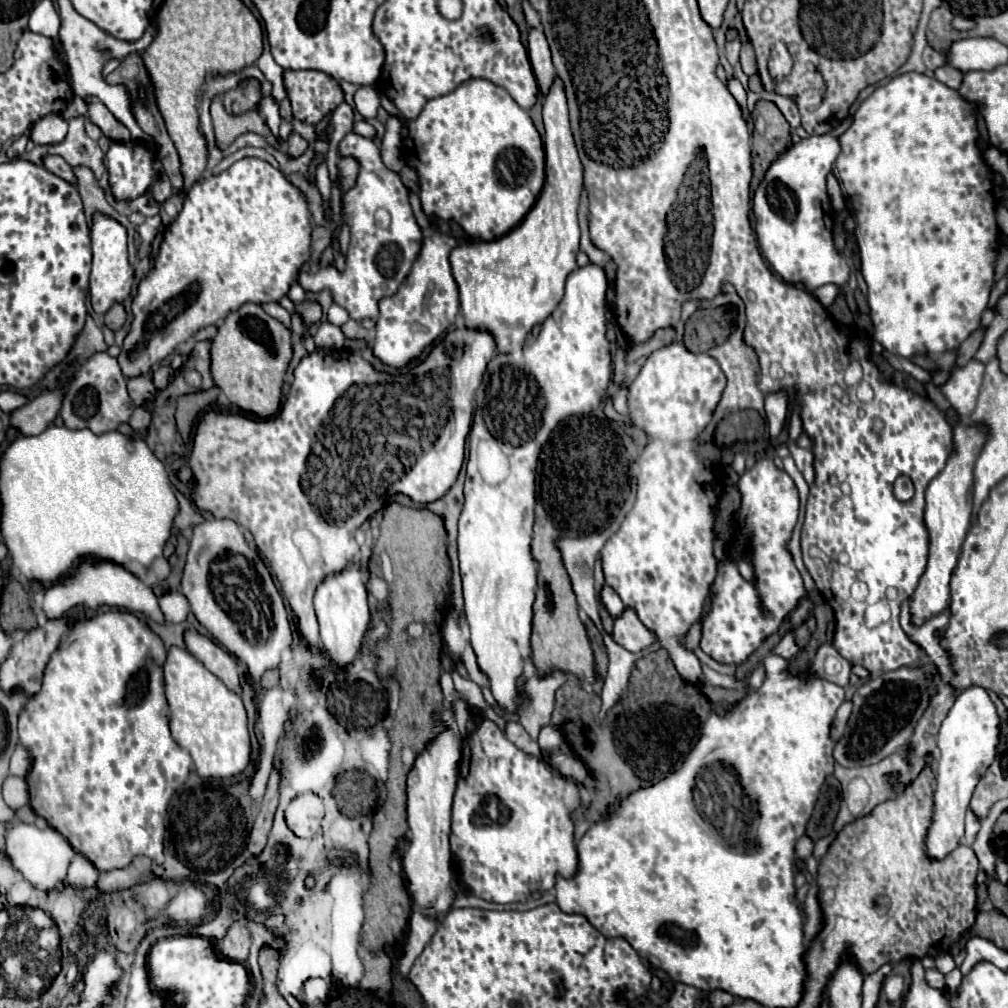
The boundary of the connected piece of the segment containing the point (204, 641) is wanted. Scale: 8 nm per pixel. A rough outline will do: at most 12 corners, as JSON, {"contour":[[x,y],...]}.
{"contour":[[184,634],[194,654],[234,694],[242,694],[238,664],[230,652],[200,636]]}

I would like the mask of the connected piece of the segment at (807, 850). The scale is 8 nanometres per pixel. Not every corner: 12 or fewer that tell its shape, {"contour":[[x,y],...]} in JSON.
{"contour":[[806,836],[796,842],[796,856],[802,860],[812,854],[812,840]]}

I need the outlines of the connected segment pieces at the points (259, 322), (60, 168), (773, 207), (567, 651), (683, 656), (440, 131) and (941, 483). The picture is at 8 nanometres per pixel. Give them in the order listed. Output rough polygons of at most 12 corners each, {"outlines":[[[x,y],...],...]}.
{"outlines":[[[250,302],[212,338],[232,406],[280,410],[290,328]],[[46,156],[52,174],[76,186],[76,174],[60,156]],[[830,134],[776,158],[752,200],[758,244],[808,292],[846,288],[826,176]],[[536,504],[538,588],[532,662],[538,676],[594,684],[594,656],[578,618],[558,538]],[[670,344],[628,396],[650,436],[606,584],[668,650],[716,576],[720,472],[694,448],[726,378]],[[466,80],[406,120],[426,216],[474,240],[518,226],[543,140],[502,86]],[[960,424],[926,488],[926,572],[912,622],[942,612],[972,518],[982,430]]]}

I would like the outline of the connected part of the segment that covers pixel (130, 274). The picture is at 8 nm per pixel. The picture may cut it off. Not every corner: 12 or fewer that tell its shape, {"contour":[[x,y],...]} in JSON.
{"contour":[[96,214],[92,308],[106,314],[134,284],[126,228]]}

